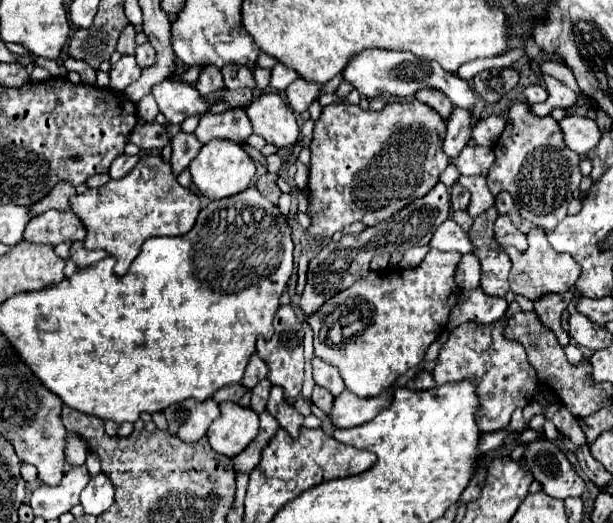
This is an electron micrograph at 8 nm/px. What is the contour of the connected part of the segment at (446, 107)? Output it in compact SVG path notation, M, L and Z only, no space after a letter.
M422 88L416 92L416 98L428 106L432 106L444 120L448 120L448 116L452 114L452 102L448 100L448 96L444 96L444 92L436 90L436 88Z

